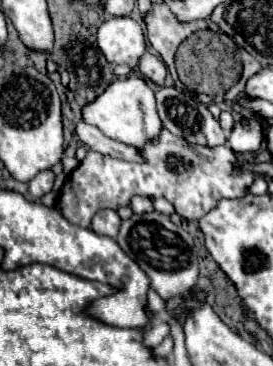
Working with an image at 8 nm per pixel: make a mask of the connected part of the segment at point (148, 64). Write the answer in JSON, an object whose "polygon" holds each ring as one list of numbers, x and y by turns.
{"polygon":[[147,52,147,54,143,56,143,62,139,64,139,74,141,74,143,78,151,80,151,82,157,84,157,86,163,86,165,76,167,76,167,68,165,68,165,64,163,64,157,56,153,56,153,54]]}

